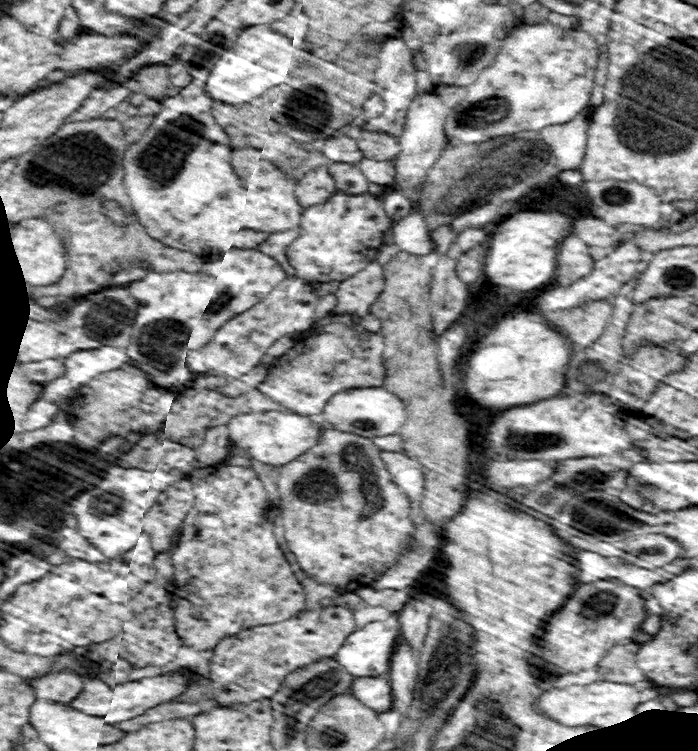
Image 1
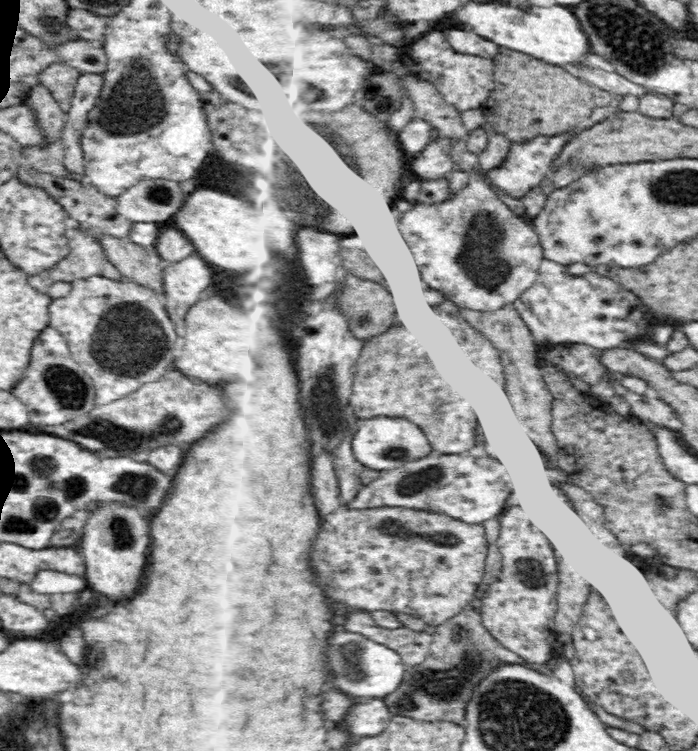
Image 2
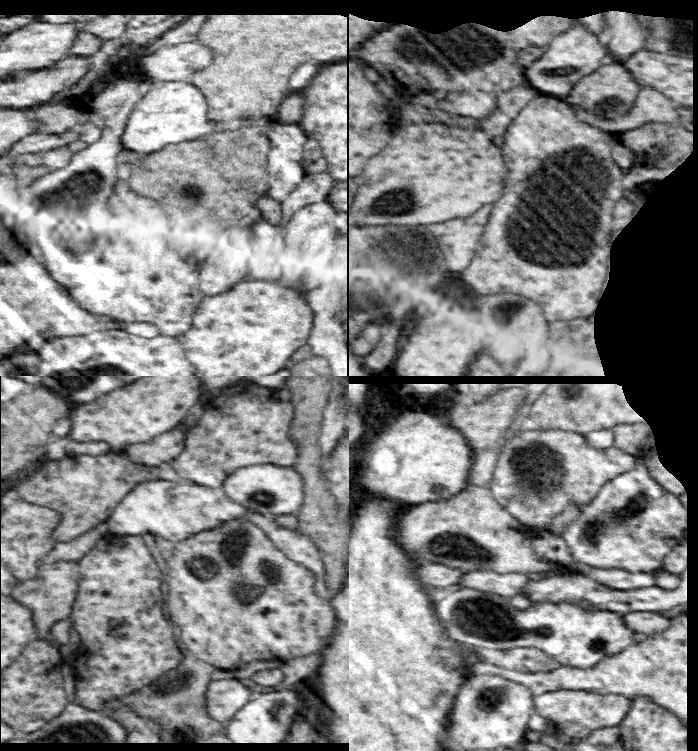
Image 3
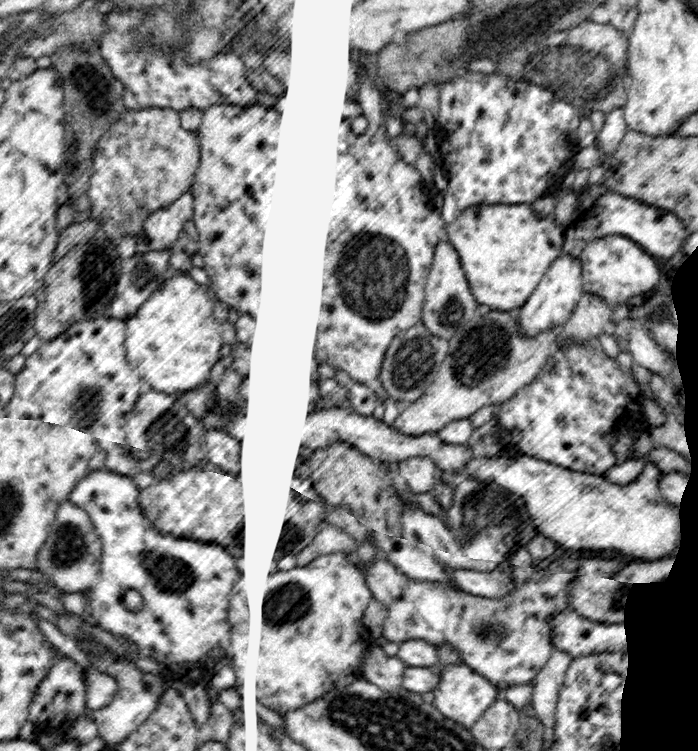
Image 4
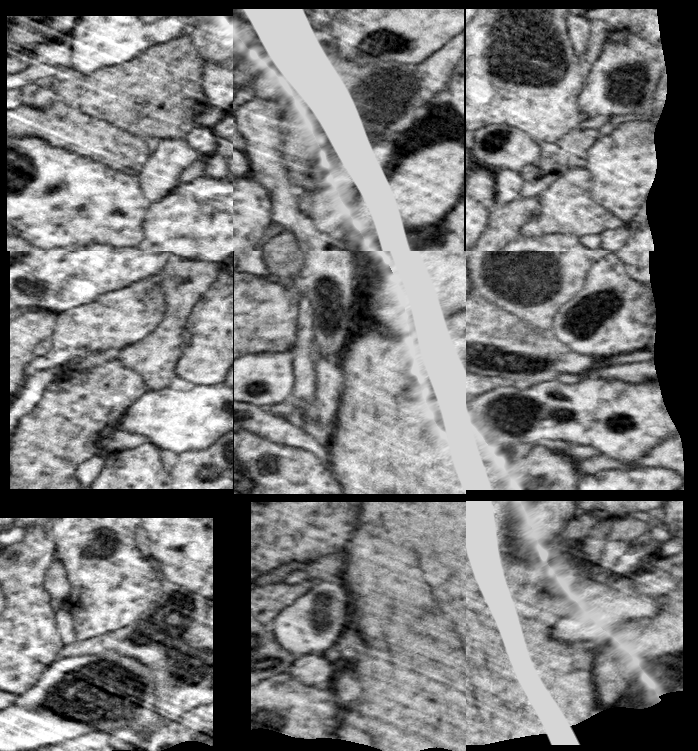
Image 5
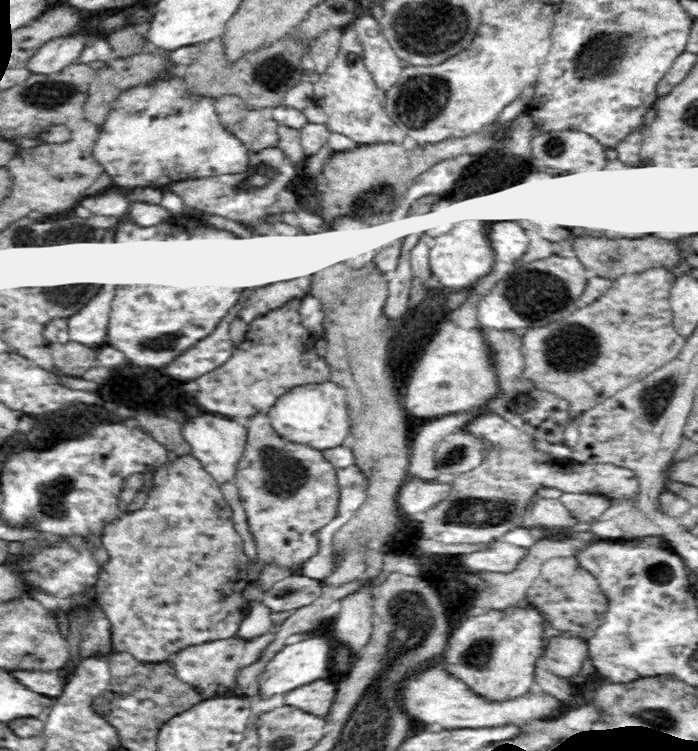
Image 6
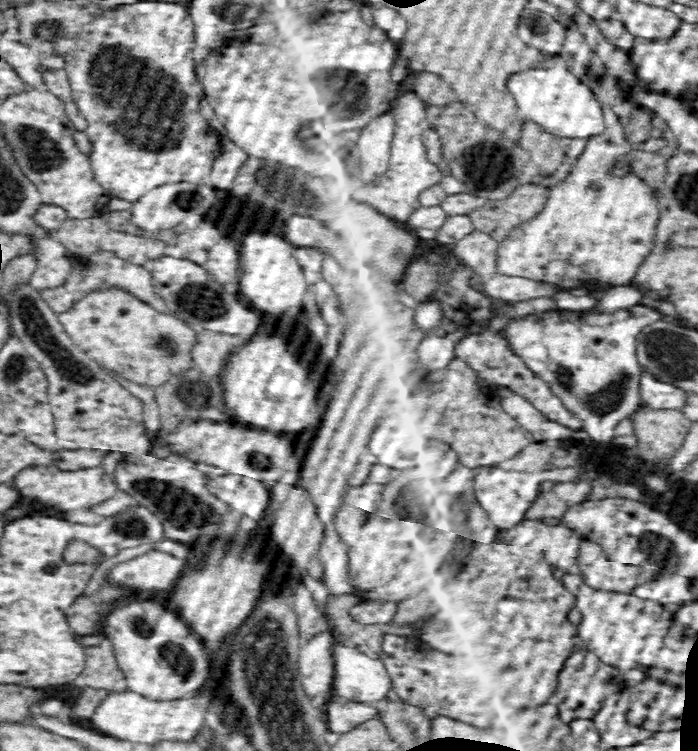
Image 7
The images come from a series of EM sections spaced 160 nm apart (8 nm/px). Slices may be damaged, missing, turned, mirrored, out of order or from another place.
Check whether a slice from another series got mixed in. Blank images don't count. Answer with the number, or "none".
4

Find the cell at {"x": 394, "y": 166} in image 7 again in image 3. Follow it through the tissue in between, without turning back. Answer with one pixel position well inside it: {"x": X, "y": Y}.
{"x": 286, "y": 171}

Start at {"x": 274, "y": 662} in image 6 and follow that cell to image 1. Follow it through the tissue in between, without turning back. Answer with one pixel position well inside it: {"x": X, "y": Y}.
{"x": 366, "y": 653}

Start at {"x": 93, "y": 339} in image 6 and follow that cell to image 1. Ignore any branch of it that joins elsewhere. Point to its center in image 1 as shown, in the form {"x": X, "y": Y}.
{"x": 80, "y": 367}

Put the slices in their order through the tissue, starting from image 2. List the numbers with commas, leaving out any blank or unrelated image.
2, 5, 3, 1, 7, 6

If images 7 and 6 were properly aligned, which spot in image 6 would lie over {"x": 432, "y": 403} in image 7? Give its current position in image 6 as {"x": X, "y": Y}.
{"x": 306, "y": 355}

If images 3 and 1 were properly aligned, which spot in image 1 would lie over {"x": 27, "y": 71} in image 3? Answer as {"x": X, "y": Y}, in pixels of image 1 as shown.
{"x": 122, "y": 21}

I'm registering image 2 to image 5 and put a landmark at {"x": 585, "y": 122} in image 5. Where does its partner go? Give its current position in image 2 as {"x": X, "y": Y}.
{"x": 78, "y": 175}

